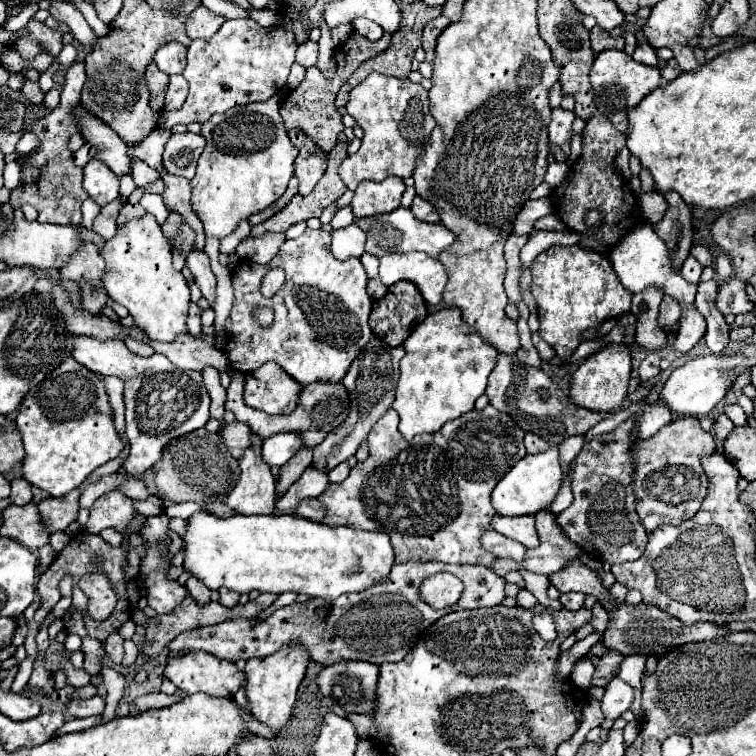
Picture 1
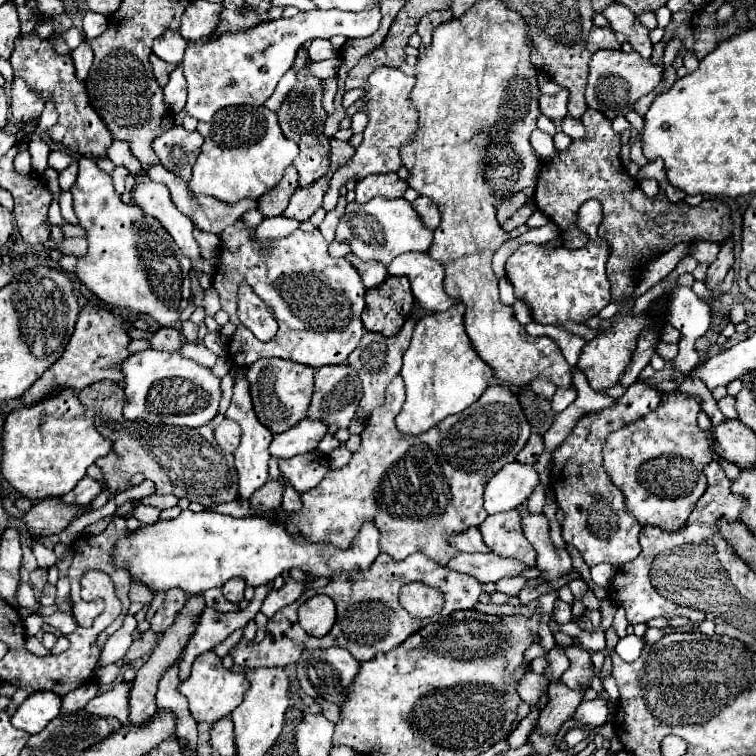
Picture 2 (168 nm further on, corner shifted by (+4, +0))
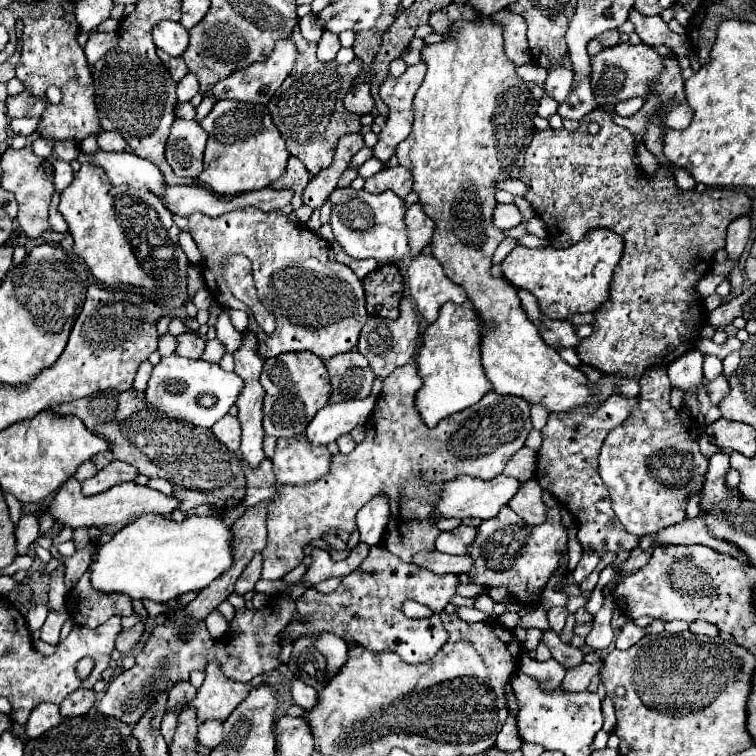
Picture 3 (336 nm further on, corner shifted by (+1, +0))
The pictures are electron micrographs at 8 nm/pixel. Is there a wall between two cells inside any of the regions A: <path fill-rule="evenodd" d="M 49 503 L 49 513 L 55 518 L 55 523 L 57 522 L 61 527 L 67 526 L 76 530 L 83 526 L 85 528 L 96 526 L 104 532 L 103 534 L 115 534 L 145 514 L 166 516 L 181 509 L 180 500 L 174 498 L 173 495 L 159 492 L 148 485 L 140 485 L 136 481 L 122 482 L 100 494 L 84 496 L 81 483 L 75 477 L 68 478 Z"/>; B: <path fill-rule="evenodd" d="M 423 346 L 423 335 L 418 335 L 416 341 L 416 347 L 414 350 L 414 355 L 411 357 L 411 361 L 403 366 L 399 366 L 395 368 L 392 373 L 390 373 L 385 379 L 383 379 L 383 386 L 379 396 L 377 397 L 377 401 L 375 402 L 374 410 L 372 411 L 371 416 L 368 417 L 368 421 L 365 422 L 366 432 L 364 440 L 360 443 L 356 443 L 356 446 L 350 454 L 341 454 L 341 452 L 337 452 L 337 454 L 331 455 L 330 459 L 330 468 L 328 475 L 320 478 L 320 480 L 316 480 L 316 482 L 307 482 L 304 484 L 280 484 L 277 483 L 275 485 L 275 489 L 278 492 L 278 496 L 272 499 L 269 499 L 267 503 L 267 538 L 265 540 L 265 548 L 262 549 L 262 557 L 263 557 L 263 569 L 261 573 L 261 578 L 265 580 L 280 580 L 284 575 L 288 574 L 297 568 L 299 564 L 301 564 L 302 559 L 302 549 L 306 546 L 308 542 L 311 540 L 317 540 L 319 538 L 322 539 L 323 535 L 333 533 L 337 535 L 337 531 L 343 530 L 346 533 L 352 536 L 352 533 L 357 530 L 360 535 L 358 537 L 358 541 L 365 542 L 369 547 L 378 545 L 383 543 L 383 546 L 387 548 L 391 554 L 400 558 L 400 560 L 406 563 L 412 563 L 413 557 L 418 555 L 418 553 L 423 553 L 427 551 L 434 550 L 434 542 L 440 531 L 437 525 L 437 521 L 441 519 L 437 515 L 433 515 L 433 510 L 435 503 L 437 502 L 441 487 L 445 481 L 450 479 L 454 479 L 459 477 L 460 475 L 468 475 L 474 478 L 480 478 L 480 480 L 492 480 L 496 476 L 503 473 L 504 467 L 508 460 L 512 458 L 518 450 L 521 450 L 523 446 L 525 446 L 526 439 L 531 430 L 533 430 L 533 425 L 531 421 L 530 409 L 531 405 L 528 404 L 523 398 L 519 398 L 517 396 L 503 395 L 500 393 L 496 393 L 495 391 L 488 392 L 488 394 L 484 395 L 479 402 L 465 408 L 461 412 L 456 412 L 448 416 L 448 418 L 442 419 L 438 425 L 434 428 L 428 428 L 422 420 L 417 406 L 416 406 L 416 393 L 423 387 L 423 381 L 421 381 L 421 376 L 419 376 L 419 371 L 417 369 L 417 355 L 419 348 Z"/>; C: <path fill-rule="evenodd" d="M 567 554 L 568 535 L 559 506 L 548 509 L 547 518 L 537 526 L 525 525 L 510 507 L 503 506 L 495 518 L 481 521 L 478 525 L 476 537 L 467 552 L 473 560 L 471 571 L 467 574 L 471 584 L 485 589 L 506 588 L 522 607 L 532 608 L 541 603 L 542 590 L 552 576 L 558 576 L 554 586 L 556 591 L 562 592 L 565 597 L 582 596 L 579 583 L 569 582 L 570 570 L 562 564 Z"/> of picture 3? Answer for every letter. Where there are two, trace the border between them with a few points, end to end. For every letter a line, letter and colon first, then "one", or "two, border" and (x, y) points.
A: one
B: two, border (357, 529), (356, 513), (382, 492), (388, 499), (390, 511), (382, 542)
C: one

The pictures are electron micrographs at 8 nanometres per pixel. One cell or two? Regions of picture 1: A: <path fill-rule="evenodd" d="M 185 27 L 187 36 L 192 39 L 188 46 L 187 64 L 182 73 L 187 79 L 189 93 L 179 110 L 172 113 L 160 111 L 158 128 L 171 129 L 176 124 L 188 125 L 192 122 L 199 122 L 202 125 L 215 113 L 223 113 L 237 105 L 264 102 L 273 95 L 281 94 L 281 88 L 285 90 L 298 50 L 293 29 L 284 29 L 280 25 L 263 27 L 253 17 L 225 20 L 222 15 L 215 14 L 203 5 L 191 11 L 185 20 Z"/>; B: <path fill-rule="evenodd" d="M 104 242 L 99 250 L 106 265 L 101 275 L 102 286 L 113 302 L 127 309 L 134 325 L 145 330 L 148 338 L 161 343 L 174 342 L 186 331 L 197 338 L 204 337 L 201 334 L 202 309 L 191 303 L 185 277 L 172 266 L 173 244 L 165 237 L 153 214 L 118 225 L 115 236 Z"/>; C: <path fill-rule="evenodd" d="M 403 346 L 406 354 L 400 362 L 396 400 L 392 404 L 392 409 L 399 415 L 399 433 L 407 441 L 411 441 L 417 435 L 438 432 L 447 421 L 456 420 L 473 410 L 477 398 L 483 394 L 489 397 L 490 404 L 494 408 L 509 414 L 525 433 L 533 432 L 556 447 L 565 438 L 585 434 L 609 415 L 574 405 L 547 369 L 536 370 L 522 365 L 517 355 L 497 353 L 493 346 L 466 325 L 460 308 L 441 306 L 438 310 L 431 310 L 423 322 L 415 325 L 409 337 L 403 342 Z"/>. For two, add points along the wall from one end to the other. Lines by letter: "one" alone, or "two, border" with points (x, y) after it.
A: two, border (226, 20), (209, 38), (196, 38), (192, 40)
B: two, border (190, 302), (185, 321), (187, 330)
C: two, border (498, 353), (494, 367), (488, 375), (484, 393)

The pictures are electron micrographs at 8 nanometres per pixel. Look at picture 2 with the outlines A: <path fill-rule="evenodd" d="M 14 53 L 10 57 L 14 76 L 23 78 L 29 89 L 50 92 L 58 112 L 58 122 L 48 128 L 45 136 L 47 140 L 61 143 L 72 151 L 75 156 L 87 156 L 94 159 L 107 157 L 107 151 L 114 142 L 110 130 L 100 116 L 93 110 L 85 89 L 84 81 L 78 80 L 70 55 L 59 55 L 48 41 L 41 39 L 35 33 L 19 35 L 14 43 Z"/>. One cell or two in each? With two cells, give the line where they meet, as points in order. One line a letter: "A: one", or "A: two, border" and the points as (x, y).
A: one

